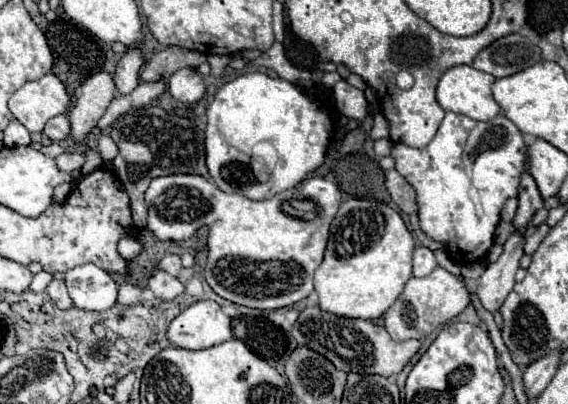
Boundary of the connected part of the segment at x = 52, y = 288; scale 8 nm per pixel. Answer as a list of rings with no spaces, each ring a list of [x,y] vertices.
[[[52,280],[52,282],[48,284],[46,292],[48,292],[48,296],[54,300],[54,304],[56,304],[58,308],[62,308],[62,310],[66,310],[66,308],[72,308],[70,296],[68,296],[68,292],[66,292],[66,286],[64,286],[64,282],[62,282],[62,280]]]

